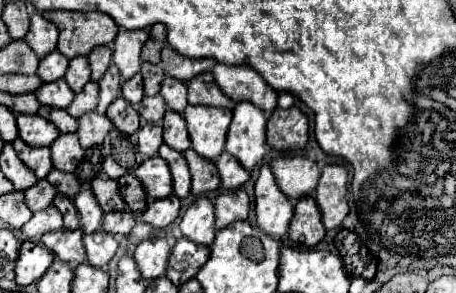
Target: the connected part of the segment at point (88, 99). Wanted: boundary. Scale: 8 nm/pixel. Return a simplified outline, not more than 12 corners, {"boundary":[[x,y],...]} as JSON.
{"boundary":[[90,81],[66,111],[78,119],[96,111],[98,83]]}

